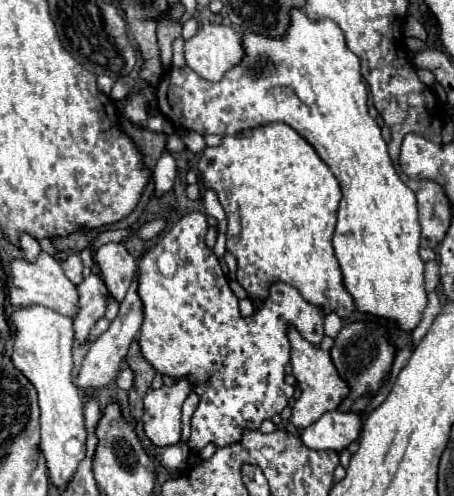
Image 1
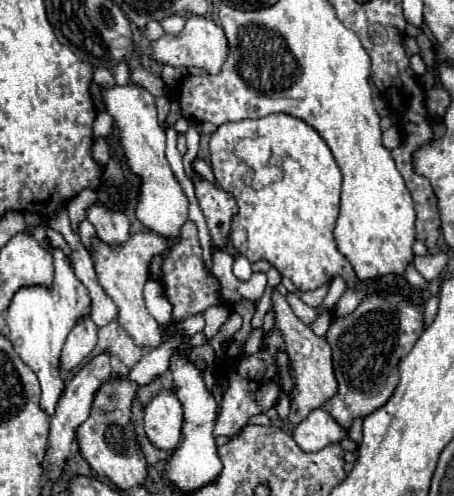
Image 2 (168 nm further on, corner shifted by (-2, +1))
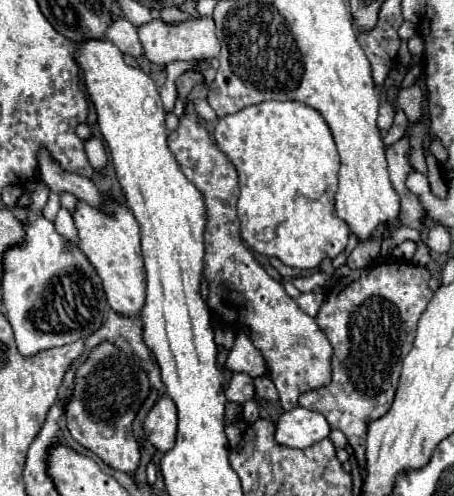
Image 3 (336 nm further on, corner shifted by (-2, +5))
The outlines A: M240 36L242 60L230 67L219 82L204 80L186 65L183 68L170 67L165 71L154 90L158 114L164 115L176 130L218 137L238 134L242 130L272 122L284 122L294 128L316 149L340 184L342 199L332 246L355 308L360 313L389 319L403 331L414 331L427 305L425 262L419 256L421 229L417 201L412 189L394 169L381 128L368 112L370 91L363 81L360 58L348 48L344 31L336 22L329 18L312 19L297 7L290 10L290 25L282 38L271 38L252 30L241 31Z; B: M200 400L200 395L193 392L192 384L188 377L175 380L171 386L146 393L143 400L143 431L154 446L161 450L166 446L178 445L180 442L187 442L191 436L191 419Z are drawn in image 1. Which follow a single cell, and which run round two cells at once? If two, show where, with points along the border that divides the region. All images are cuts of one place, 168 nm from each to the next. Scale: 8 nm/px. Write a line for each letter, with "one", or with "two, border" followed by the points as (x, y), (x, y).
A: one
B: two, border (192, 390), (181, 405), (181, 441)

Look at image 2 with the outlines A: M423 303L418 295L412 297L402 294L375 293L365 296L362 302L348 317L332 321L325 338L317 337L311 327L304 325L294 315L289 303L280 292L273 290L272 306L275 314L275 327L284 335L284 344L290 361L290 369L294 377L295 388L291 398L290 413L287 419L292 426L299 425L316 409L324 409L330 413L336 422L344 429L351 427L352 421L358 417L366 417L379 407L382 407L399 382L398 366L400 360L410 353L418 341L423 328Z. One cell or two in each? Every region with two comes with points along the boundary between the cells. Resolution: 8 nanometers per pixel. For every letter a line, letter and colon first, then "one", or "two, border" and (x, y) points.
A: two, border (325, 337), (330, 347), (337, 391), (321, 408)

